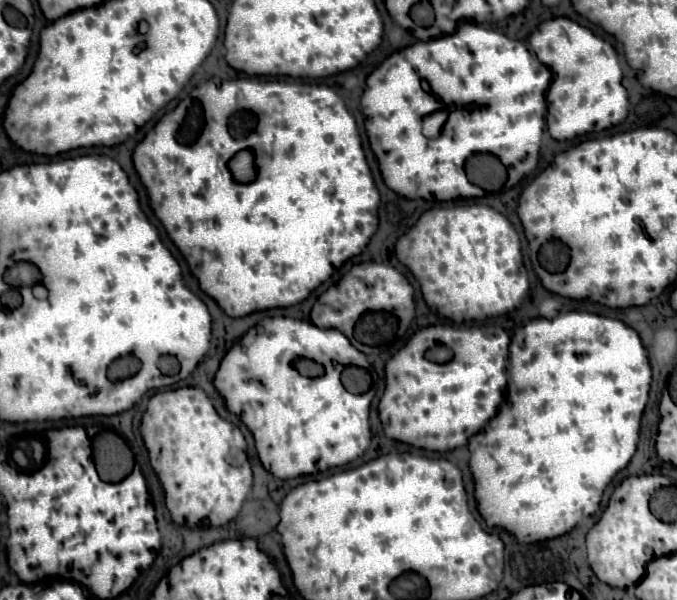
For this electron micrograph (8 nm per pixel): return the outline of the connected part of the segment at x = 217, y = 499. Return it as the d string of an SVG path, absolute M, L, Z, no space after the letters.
M181 387L175 391L155 393L149 399L149 407L141 419L141 435L143 443L149 451L149 461L159 477L163 491L165 491L165 505L177 525L183 527L197 527L199 519L209 517L213 527L229 523L241 509L253 481L251 465L247 459L247 443L243 433L231 425L229 421L221 419L209 401L209 397L197 387Z

